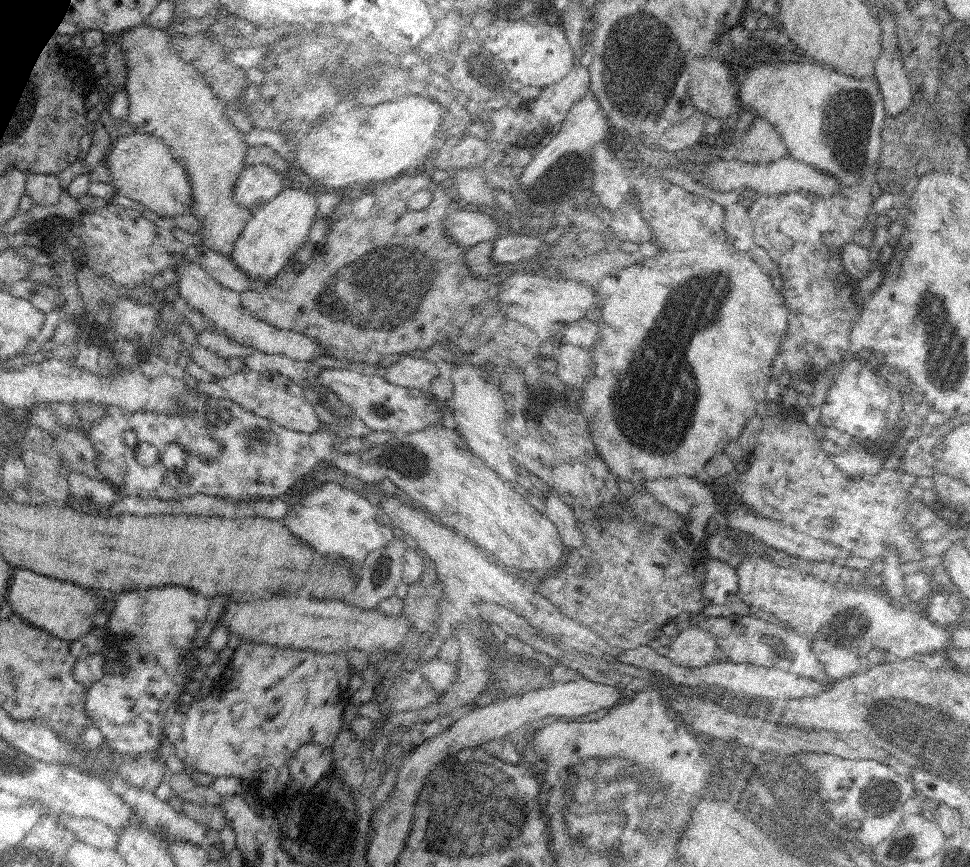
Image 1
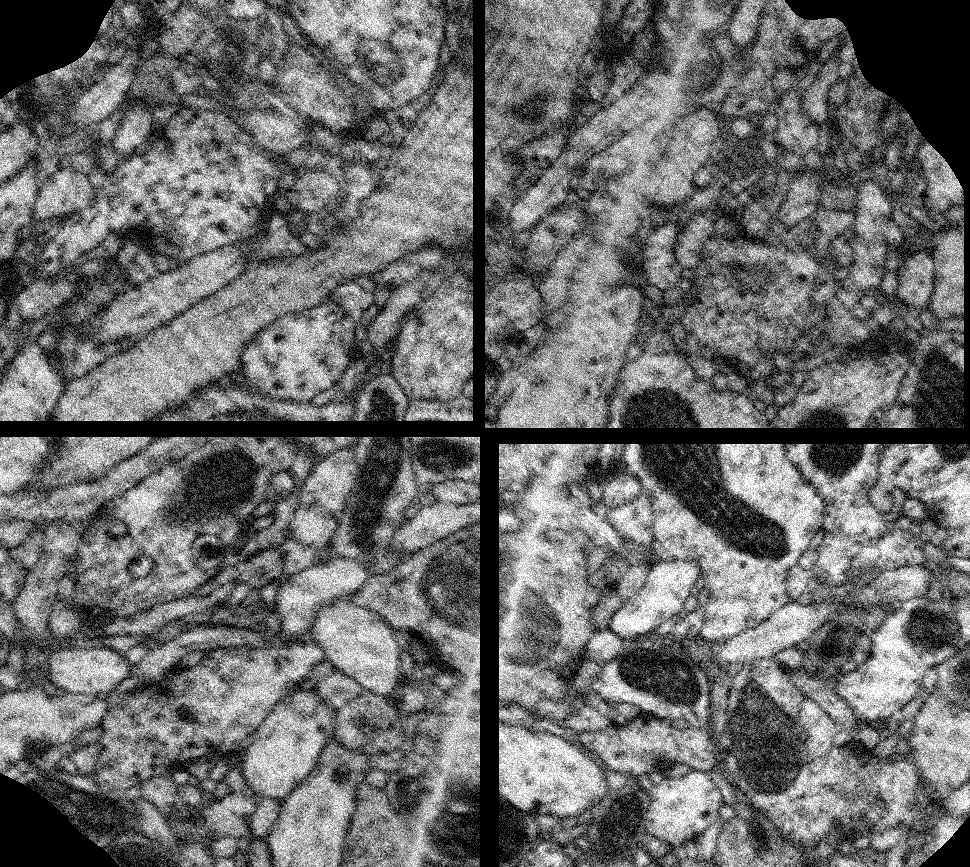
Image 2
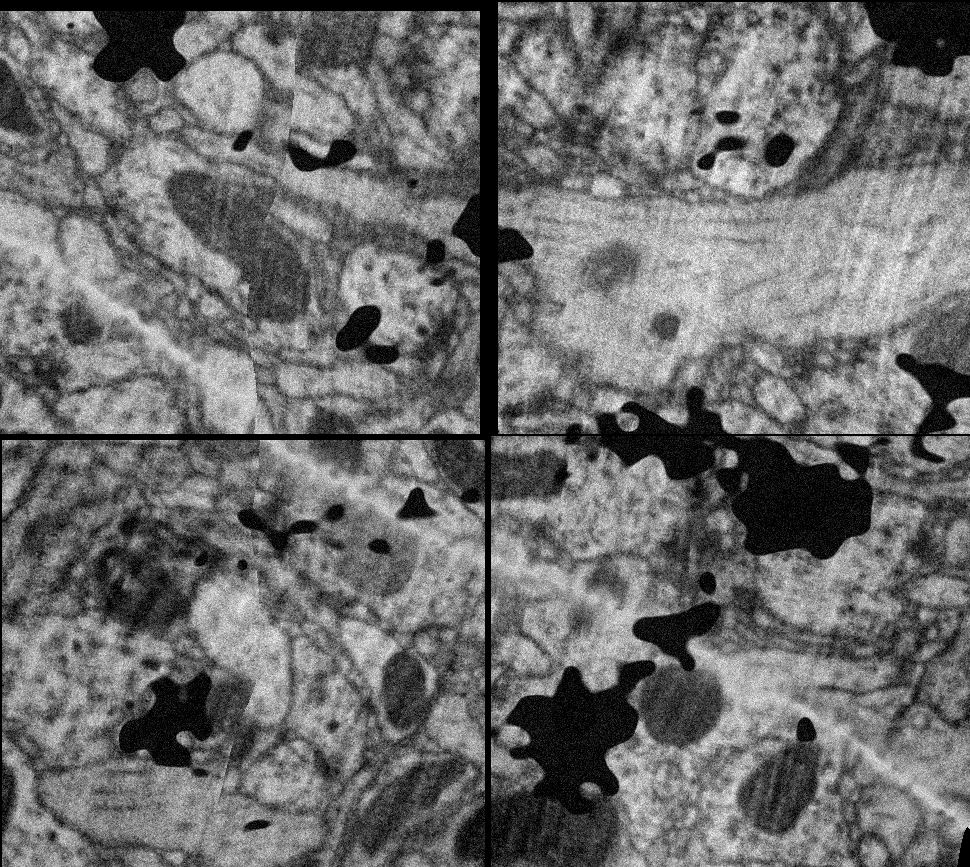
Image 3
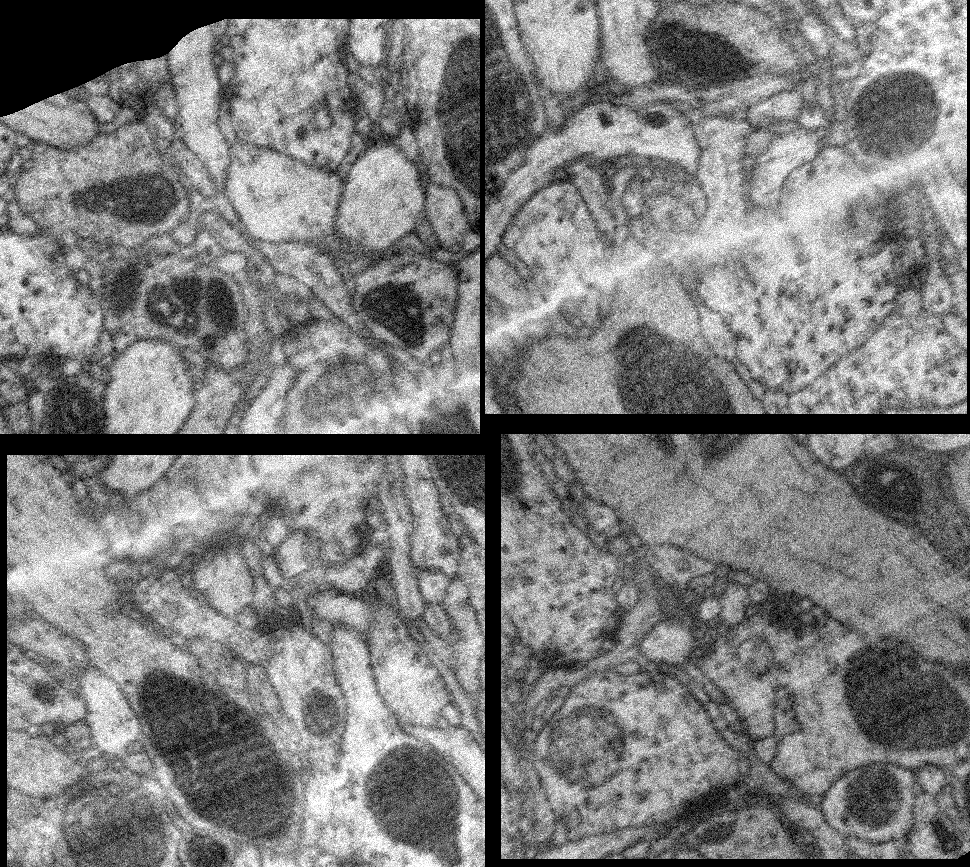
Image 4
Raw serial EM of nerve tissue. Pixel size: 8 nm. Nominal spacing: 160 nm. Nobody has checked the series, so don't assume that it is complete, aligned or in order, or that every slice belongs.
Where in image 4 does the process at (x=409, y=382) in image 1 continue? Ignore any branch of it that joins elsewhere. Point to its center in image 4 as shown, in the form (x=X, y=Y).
(x=604, y=131)

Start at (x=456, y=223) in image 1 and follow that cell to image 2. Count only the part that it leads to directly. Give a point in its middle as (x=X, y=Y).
(x=604, y=646)

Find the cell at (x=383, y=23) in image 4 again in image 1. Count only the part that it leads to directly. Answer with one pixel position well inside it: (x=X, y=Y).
(x=2, y=323)

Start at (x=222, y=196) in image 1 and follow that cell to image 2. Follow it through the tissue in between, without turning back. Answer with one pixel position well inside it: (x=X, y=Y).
(x=307, y=843)

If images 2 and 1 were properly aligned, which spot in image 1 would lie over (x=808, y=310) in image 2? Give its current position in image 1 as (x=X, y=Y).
(x=834, y=485)

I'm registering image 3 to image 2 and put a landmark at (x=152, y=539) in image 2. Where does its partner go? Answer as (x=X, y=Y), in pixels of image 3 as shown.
(x=214, y=216)

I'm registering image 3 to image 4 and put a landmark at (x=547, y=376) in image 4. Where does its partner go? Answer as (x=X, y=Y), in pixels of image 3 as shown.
(x=509, y=363)

